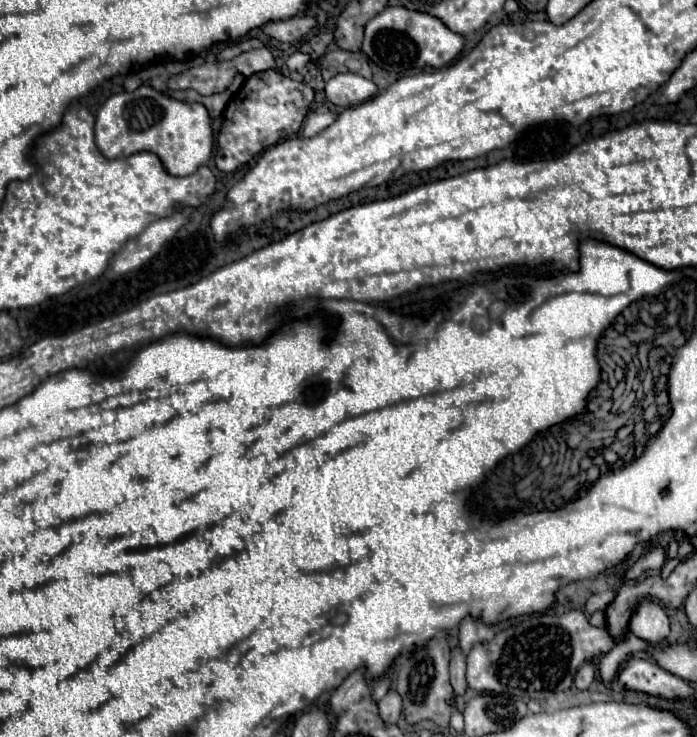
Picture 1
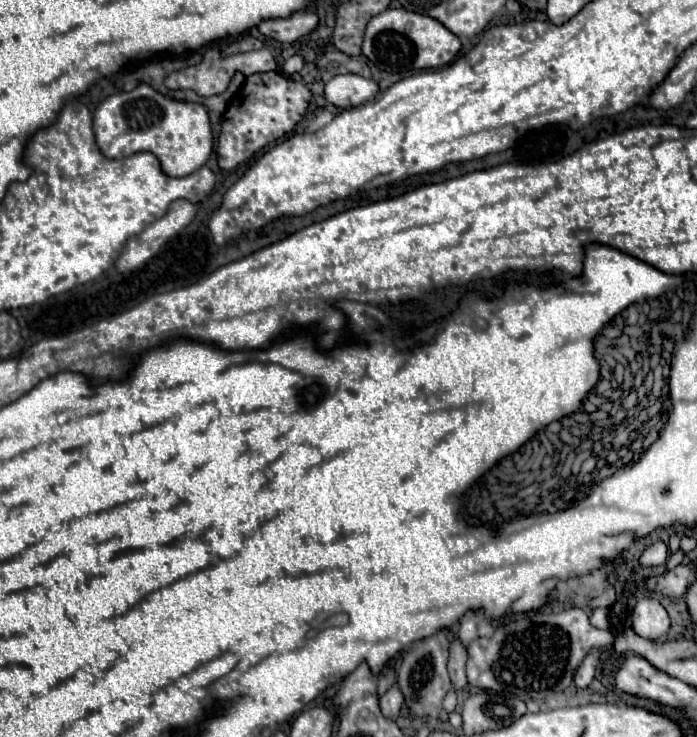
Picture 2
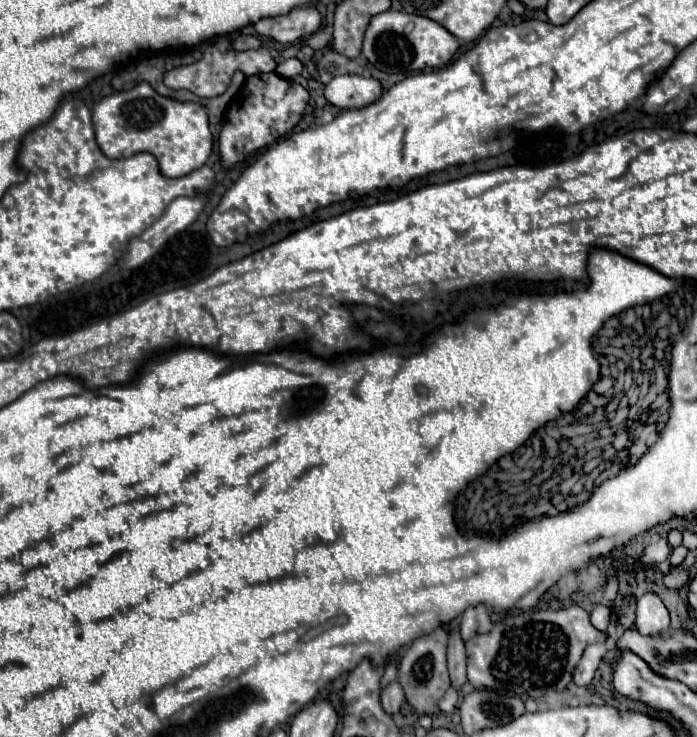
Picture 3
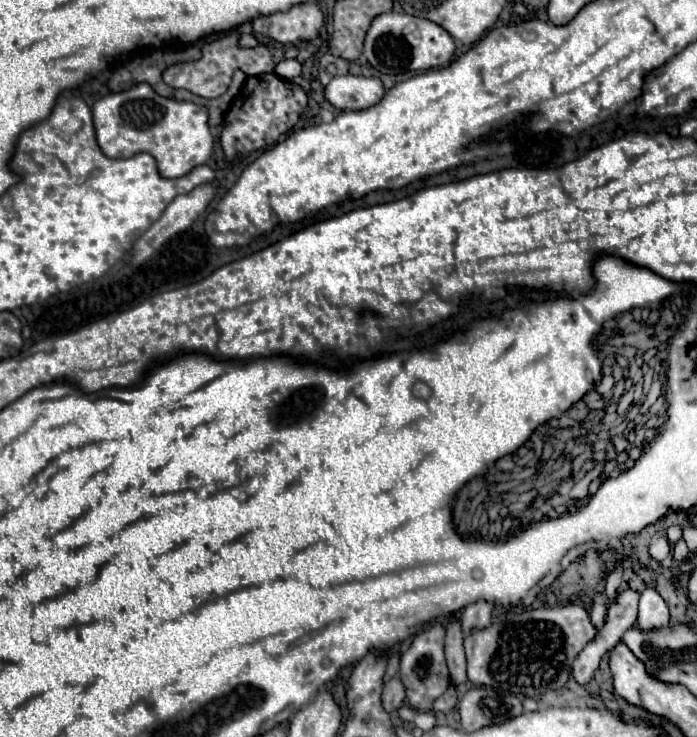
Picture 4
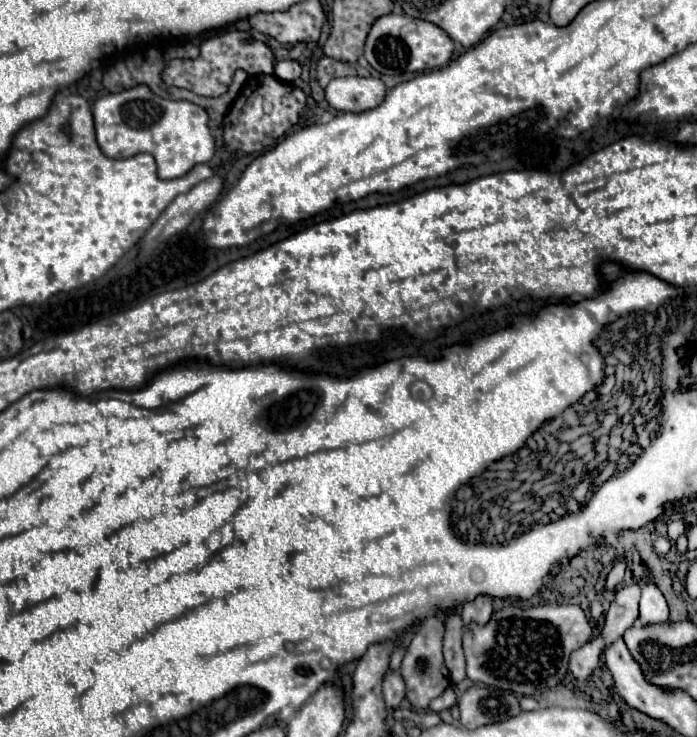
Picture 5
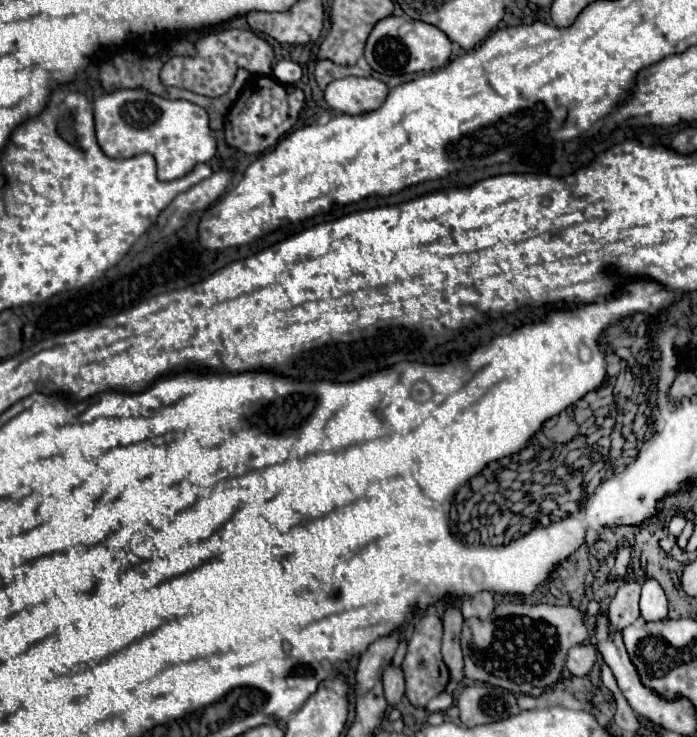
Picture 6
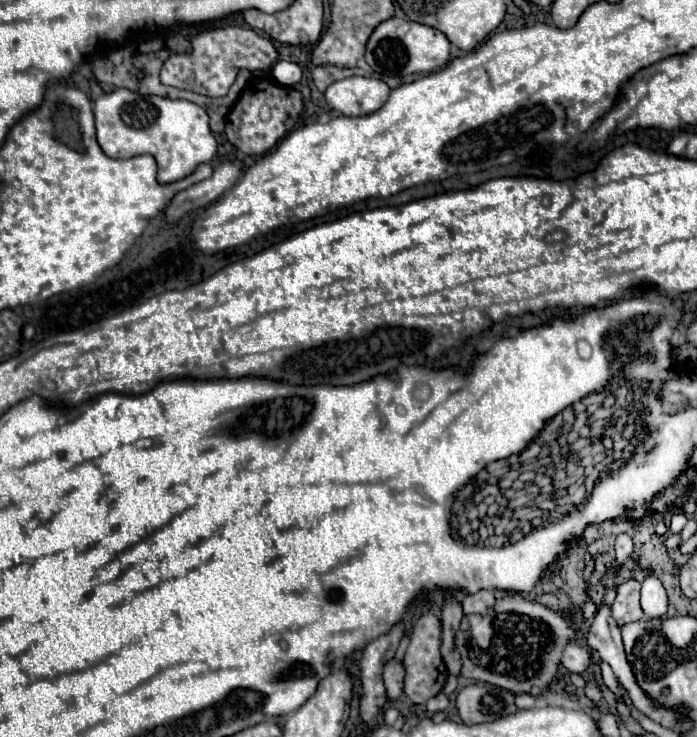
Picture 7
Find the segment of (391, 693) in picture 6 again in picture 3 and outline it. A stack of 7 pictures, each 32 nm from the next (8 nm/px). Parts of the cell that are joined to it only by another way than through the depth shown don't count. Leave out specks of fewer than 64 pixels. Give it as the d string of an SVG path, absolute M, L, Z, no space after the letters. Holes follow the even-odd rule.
M398 682L388 684L386 690L382 692L382 710L384 710L388 716L394 716L394 714L400 712L402 702L404 702L404 692L402 692L400 684L398 684Z

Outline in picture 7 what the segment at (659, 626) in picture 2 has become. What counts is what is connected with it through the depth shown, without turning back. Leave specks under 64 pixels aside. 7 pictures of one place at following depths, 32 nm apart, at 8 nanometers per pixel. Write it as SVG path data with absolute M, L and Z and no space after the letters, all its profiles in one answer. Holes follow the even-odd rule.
M646 576L642 582L640 606L648 618L664 618L668 610L668 598L662 582L656 576Z

